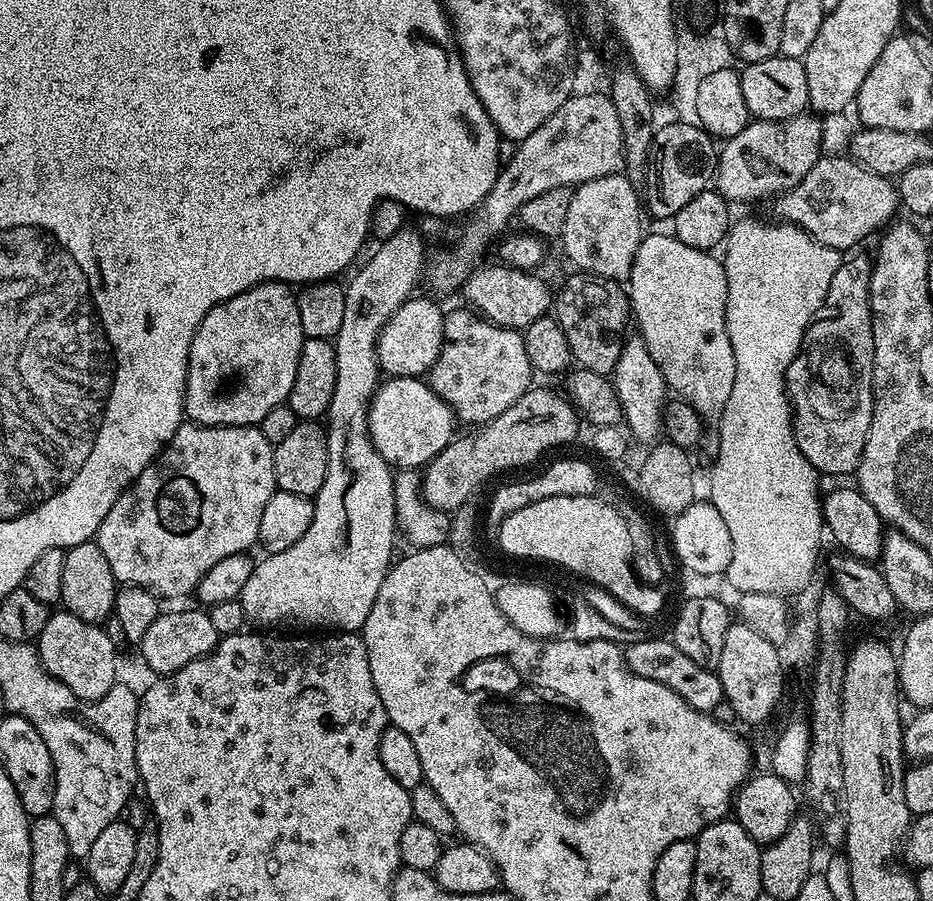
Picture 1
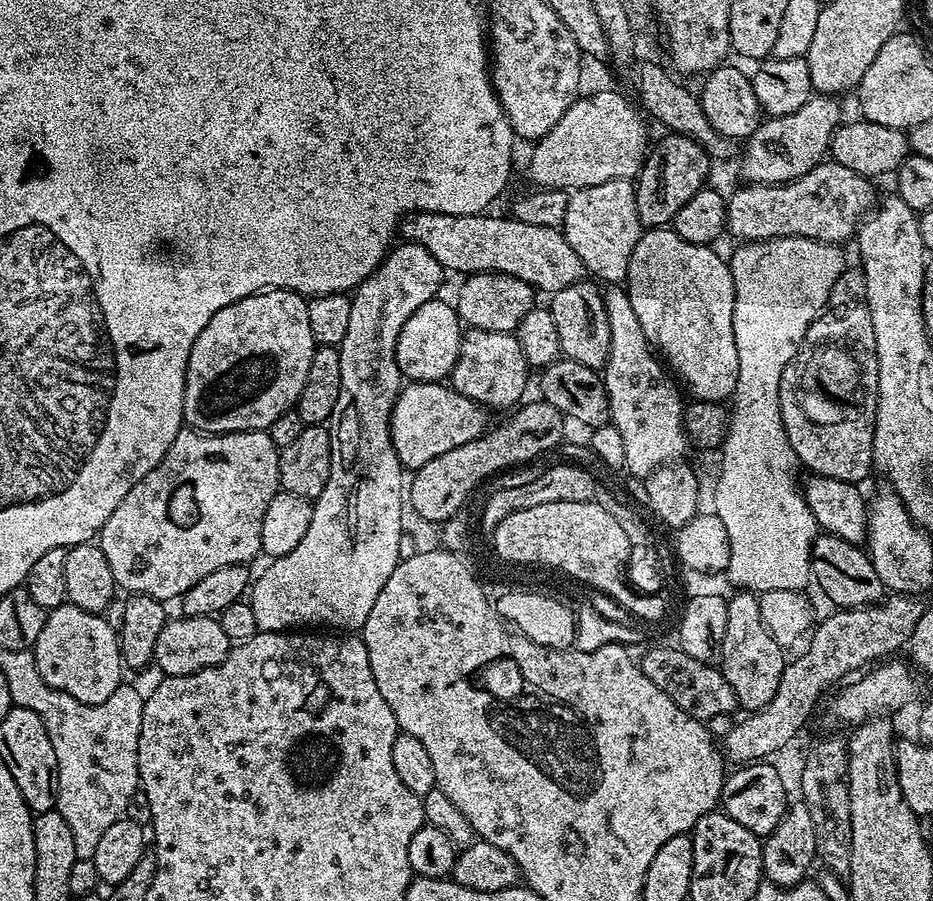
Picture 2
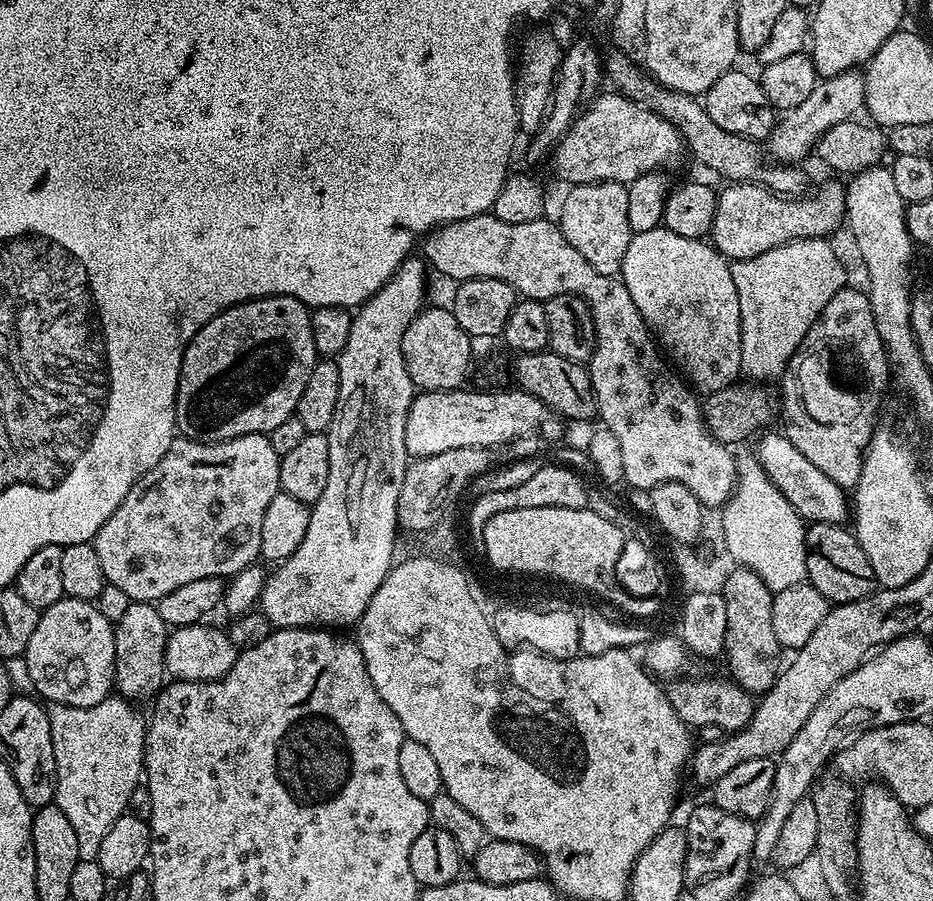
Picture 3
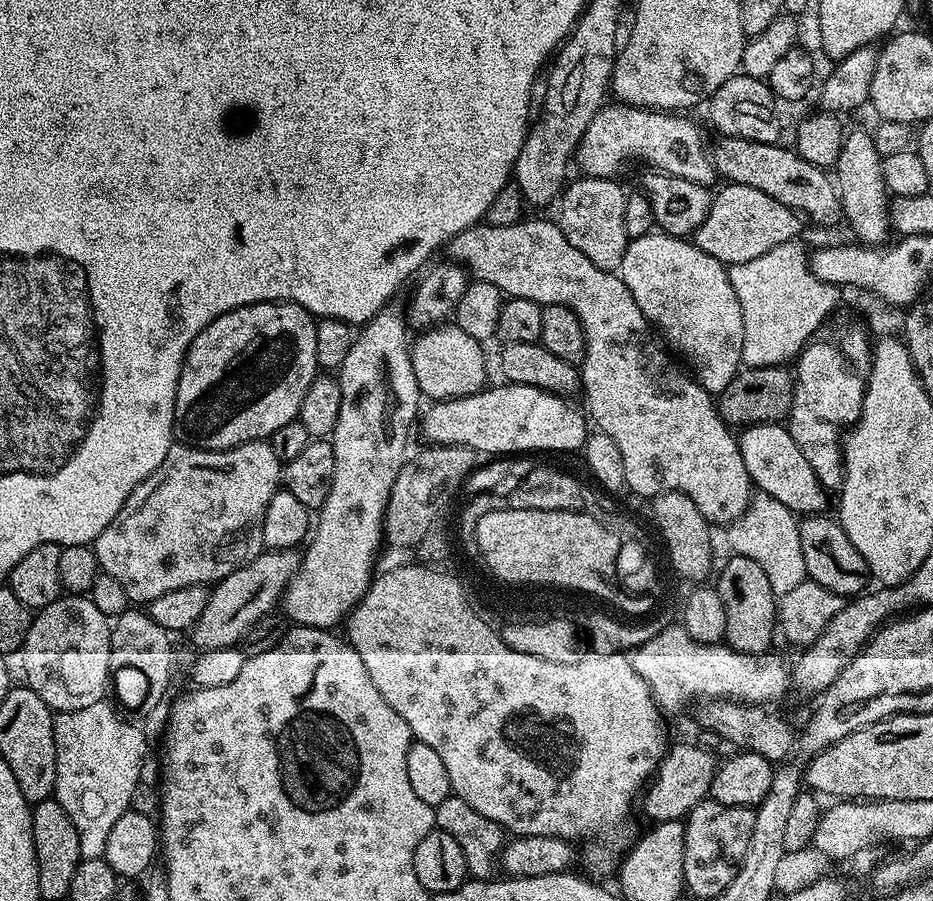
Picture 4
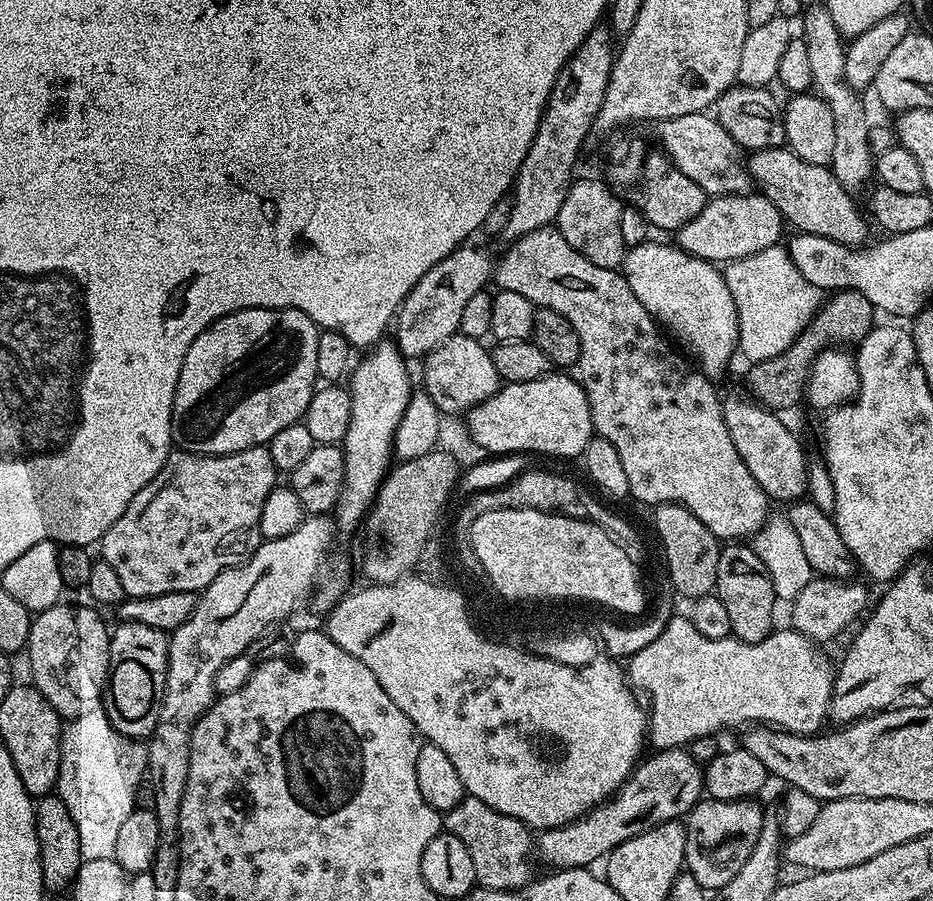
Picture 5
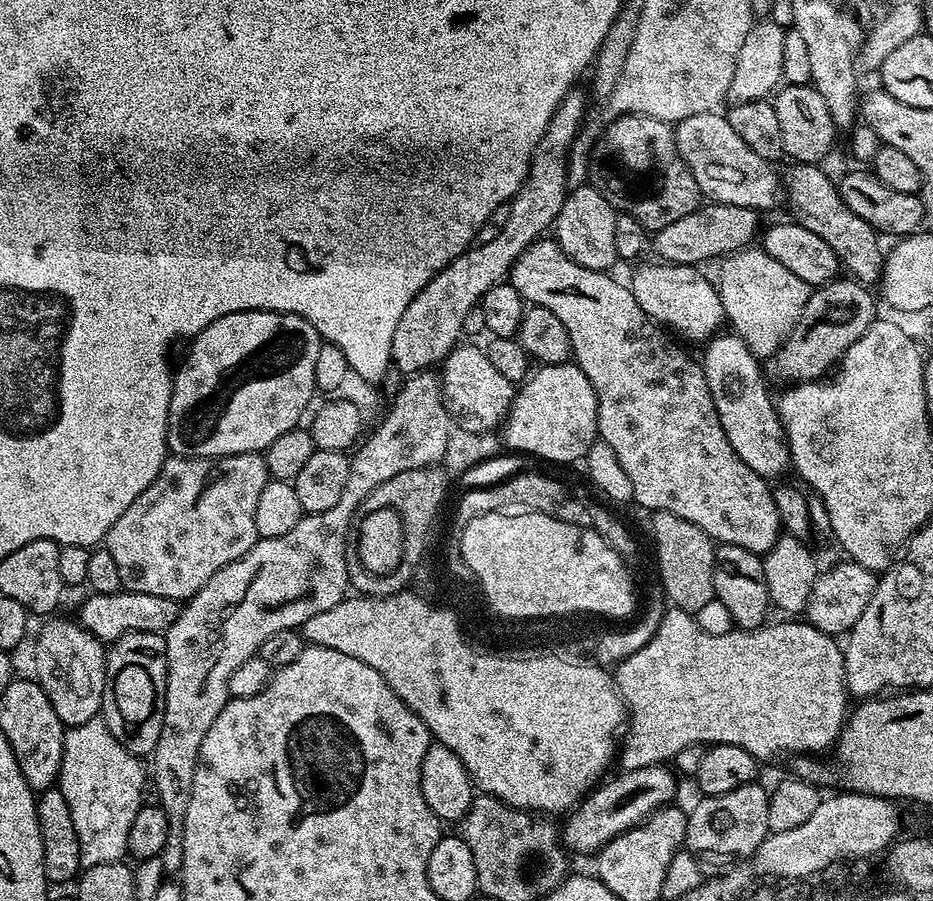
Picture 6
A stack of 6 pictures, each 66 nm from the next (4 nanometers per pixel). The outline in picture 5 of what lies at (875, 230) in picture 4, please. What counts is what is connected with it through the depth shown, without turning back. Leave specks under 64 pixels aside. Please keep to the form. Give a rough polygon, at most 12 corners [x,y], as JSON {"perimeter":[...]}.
{"perimeter":[[827,7],[803,13],[819,99],[834,118],[831,170],[851,194],[874,176],[870,119],[844,80]]}

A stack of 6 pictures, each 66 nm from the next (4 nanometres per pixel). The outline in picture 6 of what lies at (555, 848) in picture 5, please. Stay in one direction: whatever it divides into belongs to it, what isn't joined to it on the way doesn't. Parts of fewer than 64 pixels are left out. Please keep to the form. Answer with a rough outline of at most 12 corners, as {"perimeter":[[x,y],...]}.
{"perimeter":[[655,764],[593,788],[562,824],[569,853],[595,857],[675,801]]}

